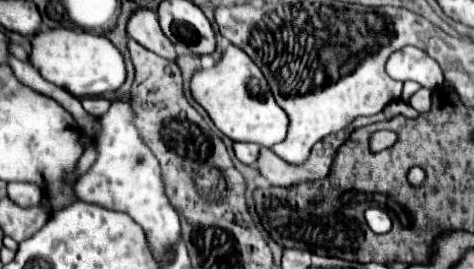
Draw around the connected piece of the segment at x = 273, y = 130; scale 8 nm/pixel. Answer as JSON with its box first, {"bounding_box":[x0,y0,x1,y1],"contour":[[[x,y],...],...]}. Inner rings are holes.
{"bounding_box":[190,45,286,147],"contour":[[[228,45],[222,59],[210,69],[198,69],[190,79],[190,93],[206,109],[214,125],[232,141],[250,141],[272,147],[286,137],[286,113],[274,101],[268,83],[256,63],[236,45]]]}

